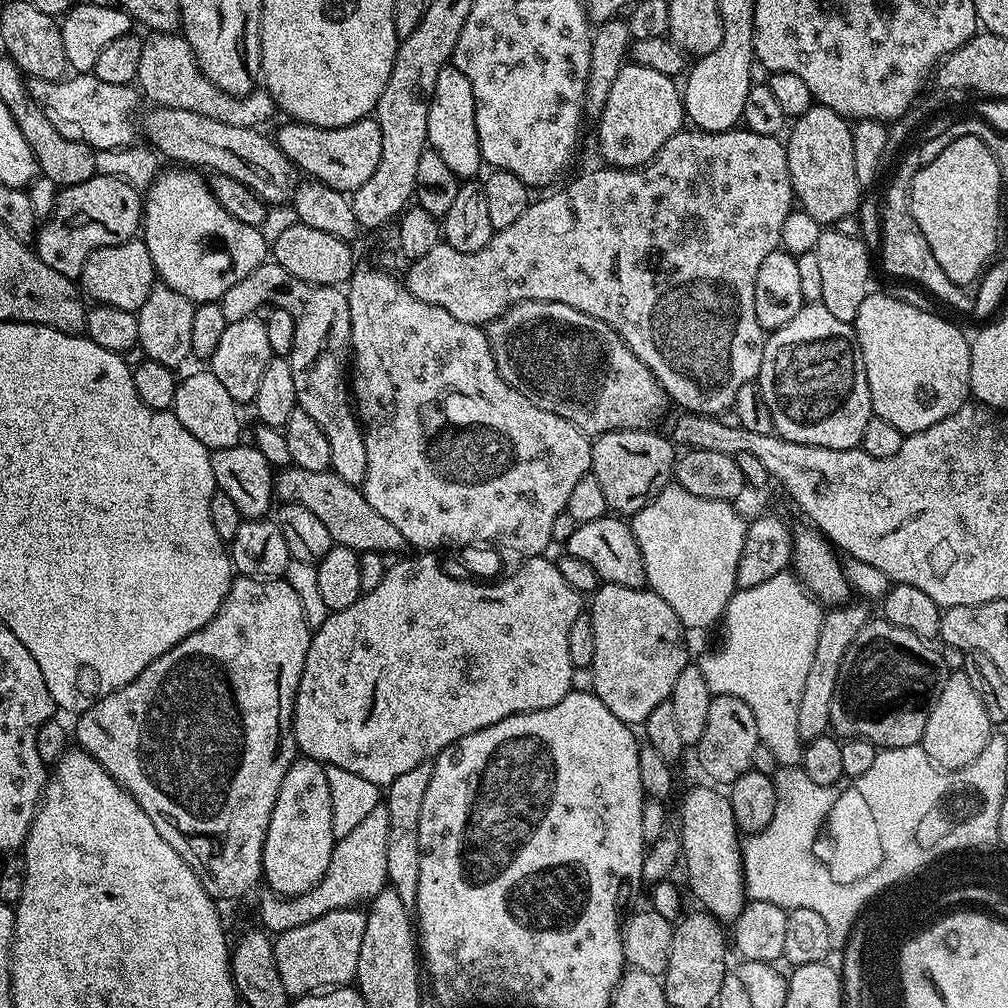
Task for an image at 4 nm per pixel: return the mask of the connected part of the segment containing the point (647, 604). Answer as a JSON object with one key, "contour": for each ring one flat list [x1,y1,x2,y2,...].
{"contour":[[604,582,591,600,590,615,594,622,591,691,623,724,643,725,654,706,671,697,678,674,682,674,690,662,684,645,686,629,674,610,647,587,631,588]]}

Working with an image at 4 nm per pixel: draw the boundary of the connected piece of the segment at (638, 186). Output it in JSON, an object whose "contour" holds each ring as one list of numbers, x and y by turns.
{"contour":[[737,126,730,132,681,130,668,139,666,146,658,150,658,154,649,164,640,168,599,167,593,172,584,173,561,192,556,192,537,204,536,201,529,203,522,218,517,218,513,224,506,226,506,230,495,233,490,242,482,246,482,250,459,252,446,243,436,244,430,254,422,254,422,258,407,265,408,273,402,276,402,284,414,298,446,310,446,314,458,318,458,322,477,326,487,325,488,321,498,318,507,308,521,304,523,300,549,300,574,306,574,310,608,325,652,371,652,376,659,382,665,397,671,403,673,400,680,410,694,416,719,417,735,405,738,390,753,383,760,375,766,329,758,323,754,314,754,282,758,282,758,269,762,262,781,247,786,218,794,210,794,193,785,141,780,136,754,134,743,126]]}

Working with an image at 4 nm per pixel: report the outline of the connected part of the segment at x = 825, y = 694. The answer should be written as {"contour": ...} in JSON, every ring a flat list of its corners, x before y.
{"contour":[[855,602,824,612,824,621,818,630,818,646,814,646,814,662,810,662,810,674,806,674,806,686,802,686,802,703,798,706,798,734,801,741,813,740,829,731,832,722,830,706,834,702,846,650,850,650,854,638,858,638,869,620,867,606]]}

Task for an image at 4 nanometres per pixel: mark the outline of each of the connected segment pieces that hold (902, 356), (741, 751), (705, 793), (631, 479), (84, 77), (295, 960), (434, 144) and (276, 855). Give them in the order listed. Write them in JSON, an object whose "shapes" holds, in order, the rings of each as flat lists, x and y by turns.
{"shapes":[[[873,291,858,306,856,341,864,359,872,411,905,434,942,422,969,399,972,346,954,325,916,304]],[[713,696,701,728,704,729,701,730,700,741,696,744,696,760,700,763,701,770,709,776,709,781,720,786,731,786,743,772,752,768,754,748,761,744,750,706,746,706,742,698]],[[705,785,690,789,682,802,681,855,693,894,715,919,730,922,746,905,740,832,727,795]],[[647,427,623,428,604,432,592,440,592,467,594,478,606,493,609,509,616,514,635,514,642,510,673,479,678,452,667,435,647,432]],[[72,74,63,80,27,81,32,99,50,118,50,126,74,142,84,144,96,152,127,148,136,136,136,111,142,96,135,87,114,82,102,82,94,74]],[[353,906,327,912,302,926,294,926,294,930,279,933,274,940,278,974,282,974,282,986,286,986,289,997,351,985,356,979,358,950,362,950,366,924,367,915]],[[451,64,444,66,438,74,434,94,429,102,426,130,431,151,442,154,446,166,461,178,472,178,482,168,478,132,474,126,474,94,469,79]],[[296,758,282,778,262,850,262,880,277,897,291,898,314,890,330,866,337,839,324,770,318,760]]]}

